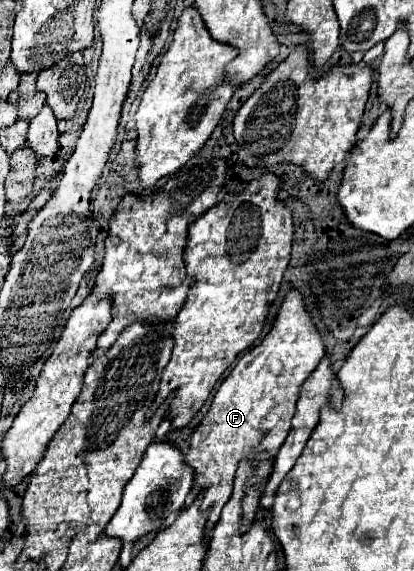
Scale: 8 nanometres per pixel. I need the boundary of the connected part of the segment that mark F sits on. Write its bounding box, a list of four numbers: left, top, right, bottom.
[187,289,325,531]

